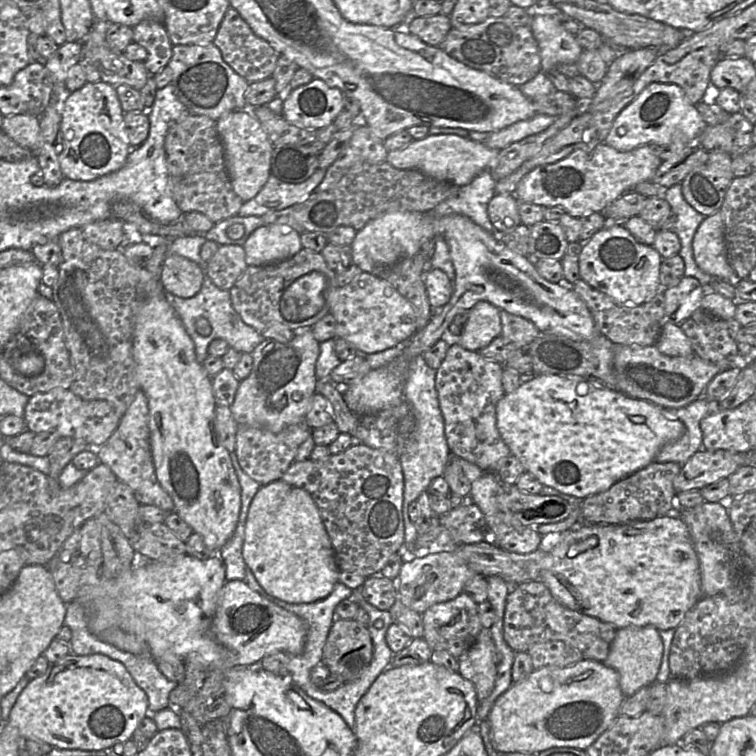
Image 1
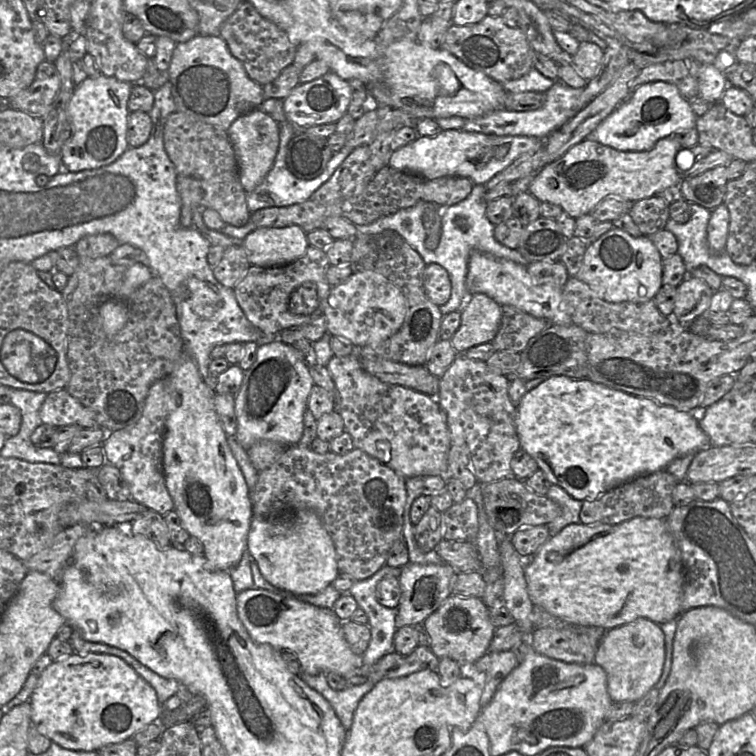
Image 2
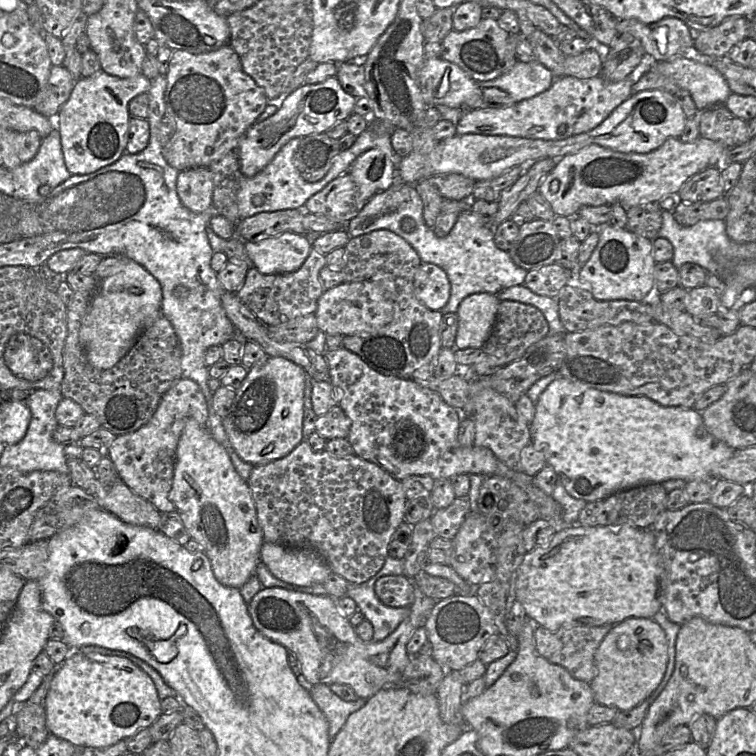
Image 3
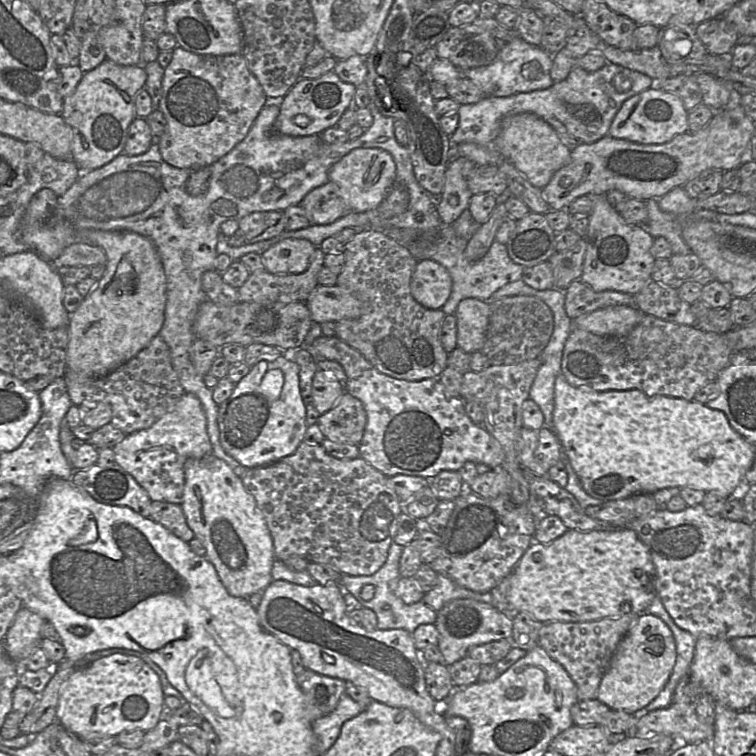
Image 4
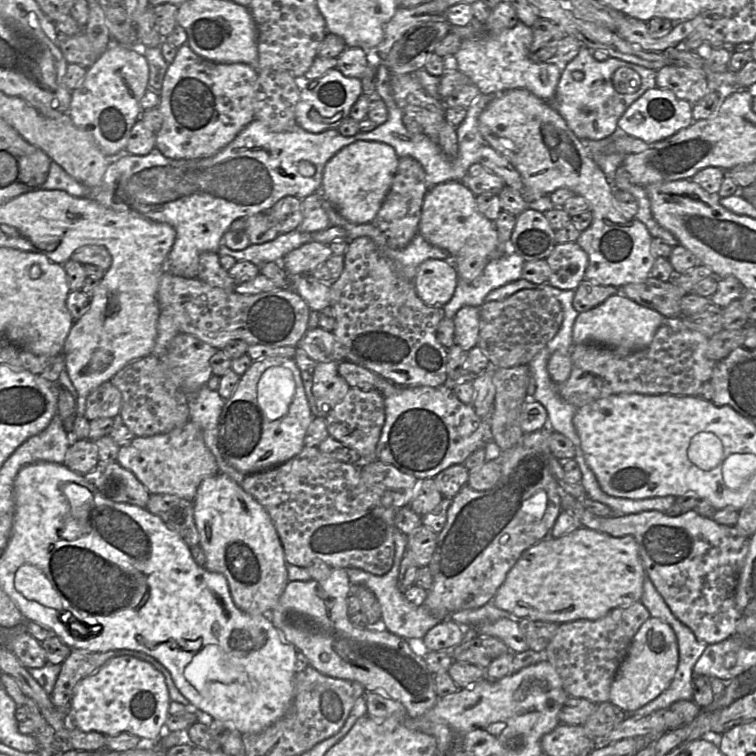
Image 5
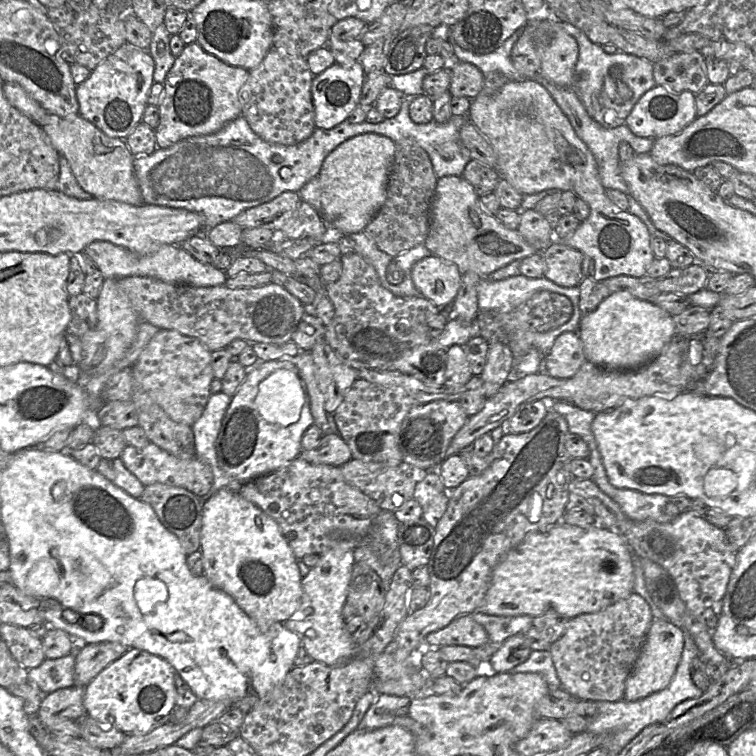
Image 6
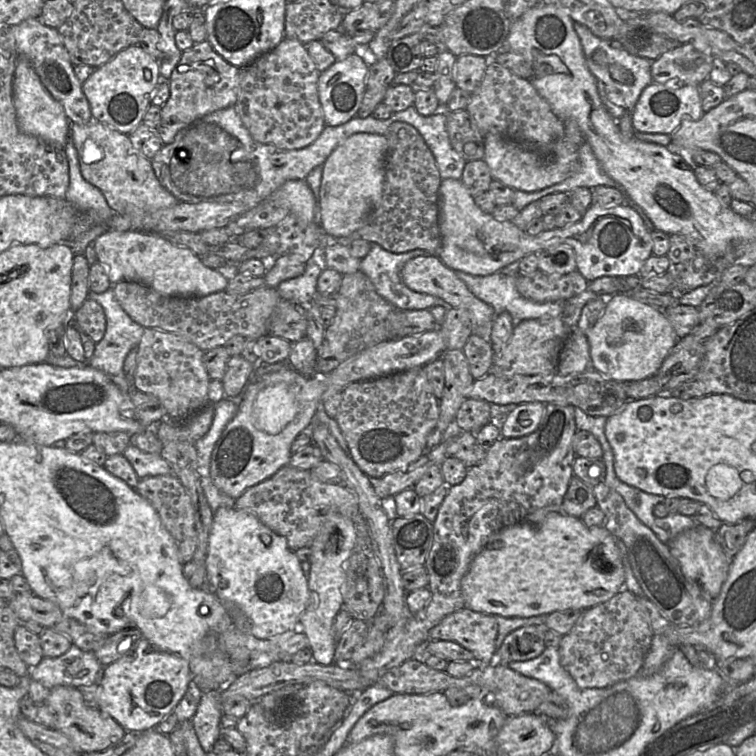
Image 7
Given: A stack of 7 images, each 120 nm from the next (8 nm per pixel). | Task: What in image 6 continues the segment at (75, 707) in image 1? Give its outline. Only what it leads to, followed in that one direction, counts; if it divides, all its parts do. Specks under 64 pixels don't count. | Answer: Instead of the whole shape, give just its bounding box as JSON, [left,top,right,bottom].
[83,648,176,734]

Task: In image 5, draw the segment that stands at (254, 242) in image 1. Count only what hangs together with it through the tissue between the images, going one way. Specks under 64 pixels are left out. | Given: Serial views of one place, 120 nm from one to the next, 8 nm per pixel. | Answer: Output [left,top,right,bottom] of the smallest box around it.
[280,241,331,275]

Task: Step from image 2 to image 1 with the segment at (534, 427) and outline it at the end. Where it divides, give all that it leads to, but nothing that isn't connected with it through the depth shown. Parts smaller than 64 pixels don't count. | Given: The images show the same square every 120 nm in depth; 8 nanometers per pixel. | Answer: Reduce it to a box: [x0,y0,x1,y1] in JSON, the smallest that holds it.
[496,374,685,499]

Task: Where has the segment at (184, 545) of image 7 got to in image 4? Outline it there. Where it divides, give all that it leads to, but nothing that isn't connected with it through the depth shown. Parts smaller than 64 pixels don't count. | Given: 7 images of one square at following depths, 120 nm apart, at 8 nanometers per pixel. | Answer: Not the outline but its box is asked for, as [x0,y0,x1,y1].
[151,501,195,542]

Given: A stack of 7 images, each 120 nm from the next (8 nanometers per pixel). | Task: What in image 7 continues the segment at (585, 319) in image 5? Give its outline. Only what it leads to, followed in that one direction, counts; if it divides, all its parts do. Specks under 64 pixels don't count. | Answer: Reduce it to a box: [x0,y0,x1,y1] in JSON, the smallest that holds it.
[586,293,679,382]

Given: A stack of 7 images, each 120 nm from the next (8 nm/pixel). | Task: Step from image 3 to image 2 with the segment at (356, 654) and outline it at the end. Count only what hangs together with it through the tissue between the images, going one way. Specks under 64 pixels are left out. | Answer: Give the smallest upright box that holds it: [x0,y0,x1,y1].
[236,563,456,678]

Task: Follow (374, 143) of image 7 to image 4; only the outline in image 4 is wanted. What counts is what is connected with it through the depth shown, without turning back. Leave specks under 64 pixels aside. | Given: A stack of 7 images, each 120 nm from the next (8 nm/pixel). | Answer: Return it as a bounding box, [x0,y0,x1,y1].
[328,148,395,212]

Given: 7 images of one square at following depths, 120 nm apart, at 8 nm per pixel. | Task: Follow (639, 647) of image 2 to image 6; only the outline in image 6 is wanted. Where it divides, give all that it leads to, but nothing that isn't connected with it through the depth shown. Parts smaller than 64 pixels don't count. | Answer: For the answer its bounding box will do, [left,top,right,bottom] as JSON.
[623,620,684,701]

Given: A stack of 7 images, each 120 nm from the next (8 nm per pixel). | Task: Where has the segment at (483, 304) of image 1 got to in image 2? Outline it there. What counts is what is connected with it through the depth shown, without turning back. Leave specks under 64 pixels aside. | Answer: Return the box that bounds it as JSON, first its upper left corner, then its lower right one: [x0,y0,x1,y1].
[450,293,501,353]

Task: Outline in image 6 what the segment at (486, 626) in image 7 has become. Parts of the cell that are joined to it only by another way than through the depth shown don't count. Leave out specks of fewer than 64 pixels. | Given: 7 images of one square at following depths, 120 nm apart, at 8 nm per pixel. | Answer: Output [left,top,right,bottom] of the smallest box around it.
[425,614,489,648]

